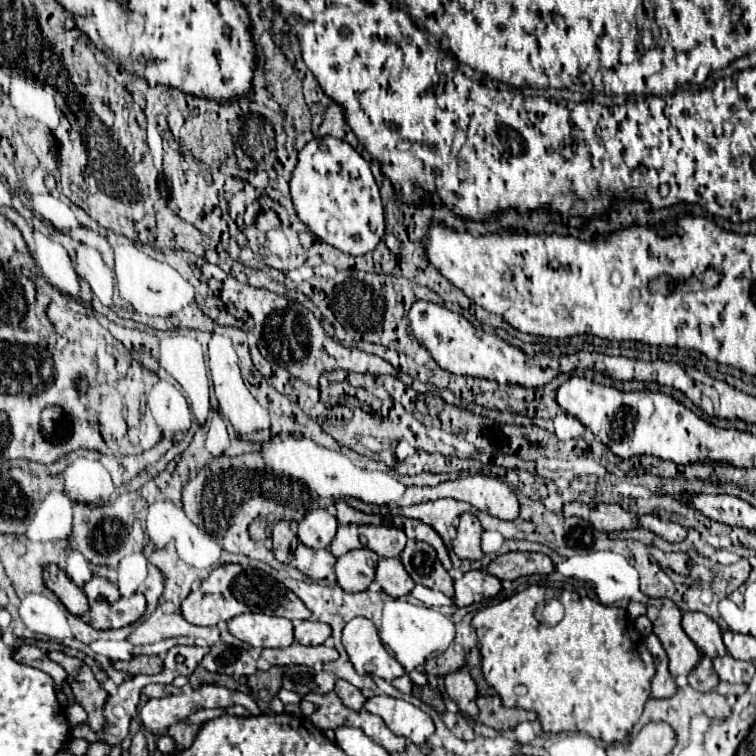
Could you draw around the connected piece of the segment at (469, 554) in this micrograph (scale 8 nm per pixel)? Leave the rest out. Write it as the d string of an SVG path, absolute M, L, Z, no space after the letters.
M463 513L461 523L457 527L457 537L453 541L453 551L459 559L479 561L483 557L481 551L481 533L483 527L473 513Z

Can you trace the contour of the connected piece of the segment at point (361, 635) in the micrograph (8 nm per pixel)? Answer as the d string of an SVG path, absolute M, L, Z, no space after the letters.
M365 617L351 619L345 625L343 647L359 675L377 675L391 681L405 673L397 659L385 651L375 625Z

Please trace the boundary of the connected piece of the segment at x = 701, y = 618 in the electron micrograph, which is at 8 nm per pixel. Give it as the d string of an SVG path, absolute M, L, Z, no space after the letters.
M699 611L683 613L681 627L703 655L711 659L725 655L725 645L721 641L721 629L709 615L699 613Z

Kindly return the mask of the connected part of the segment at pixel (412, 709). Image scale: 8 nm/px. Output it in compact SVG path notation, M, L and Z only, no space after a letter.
M377 695L367 699L365 709L379 715L395 735L407 737L413 745L423 745L435 733L433 719L425 711L403 699Z

